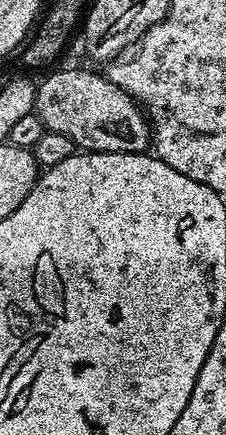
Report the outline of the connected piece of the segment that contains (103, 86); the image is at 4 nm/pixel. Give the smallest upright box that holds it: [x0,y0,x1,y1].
[35,69,151,153]

